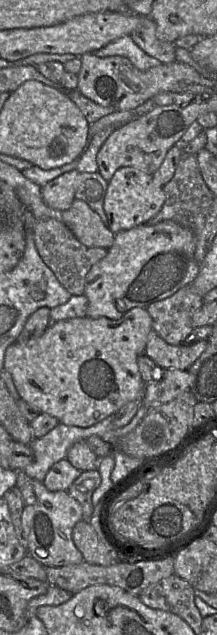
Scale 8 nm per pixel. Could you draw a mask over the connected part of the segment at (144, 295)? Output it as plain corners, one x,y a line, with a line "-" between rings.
173,221
143,224
116,233
106,256
94,264
86,276
84,295
88,299
87,317
118,320
133,307
147,308
151,303
168,298
184,286
189,286
200,269
200,263
194,258
195,247
192,231

